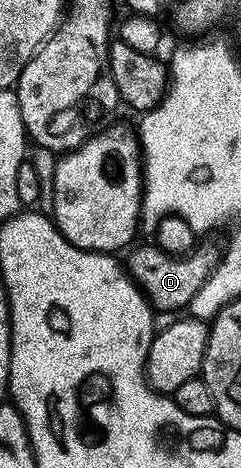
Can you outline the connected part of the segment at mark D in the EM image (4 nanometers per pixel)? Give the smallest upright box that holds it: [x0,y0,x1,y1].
[127,242,222,316]

